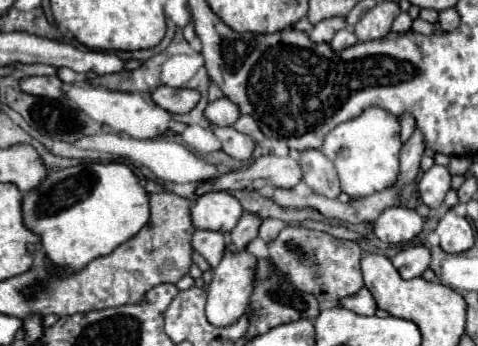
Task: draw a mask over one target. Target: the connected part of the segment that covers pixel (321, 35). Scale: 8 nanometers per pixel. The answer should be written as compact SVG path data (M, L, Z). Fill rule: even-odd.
M343 16L327 18L327 20L321 20L319 24L315 24L315 26L313 26L313 30L309 32L309 38L311 38L313 42L331 42L333 34L335 34L337 30L347 28L347 26L349 26L349 24L345 22L345 18L343 18Z

